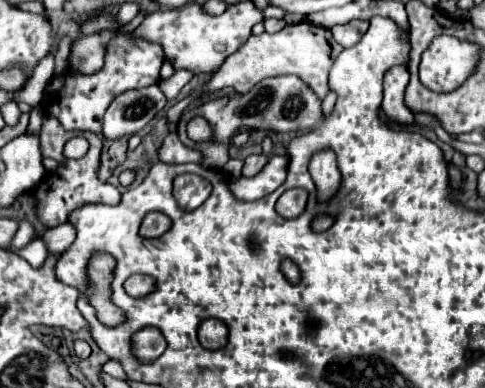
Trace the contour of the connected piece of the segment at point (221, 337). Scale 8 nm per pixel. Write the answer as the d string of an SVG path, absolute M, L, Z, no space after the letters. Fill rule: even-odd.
M206 318L198 328L198 340L204 348L218 350L228 342L228 326L222 320Z

